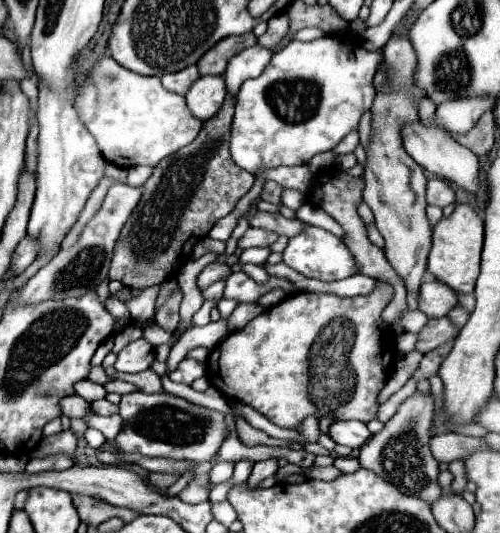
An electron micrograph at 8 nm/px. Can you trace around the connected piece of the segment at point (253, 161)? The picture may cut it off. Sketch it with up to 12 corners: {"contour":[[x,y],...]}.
{"contour":[[291,41],[247,79],[233,161],[256,176],[215,225],[227,241],[263,188],[359,129],[381,51]]}

